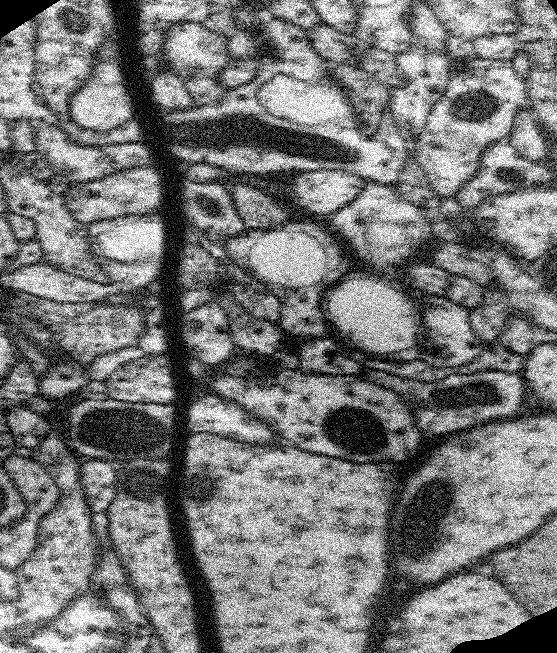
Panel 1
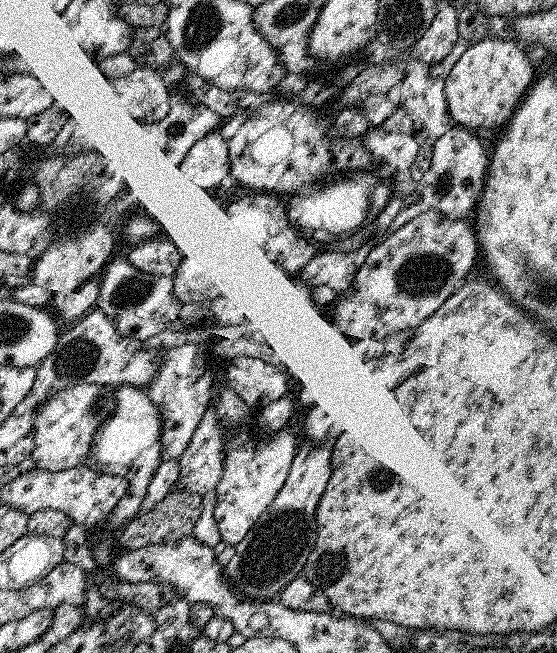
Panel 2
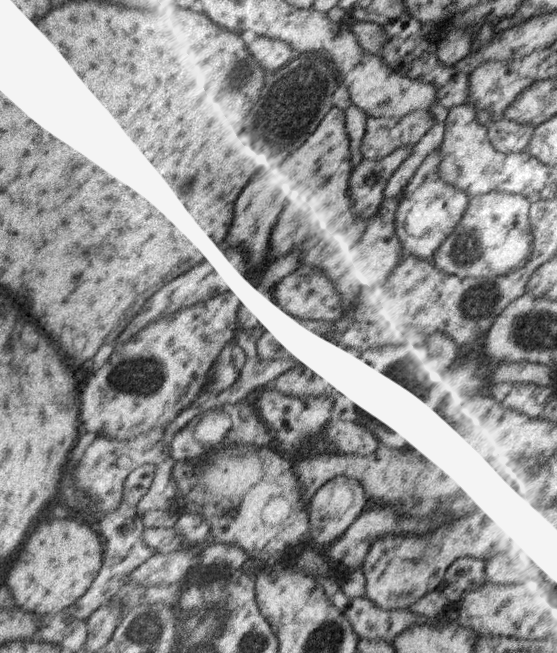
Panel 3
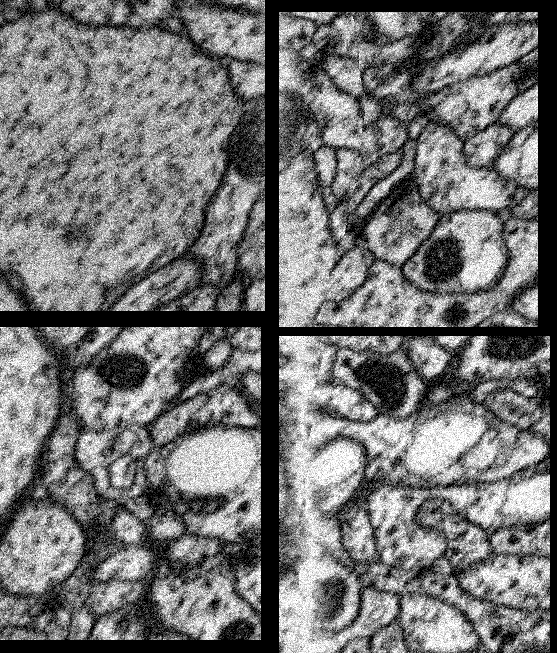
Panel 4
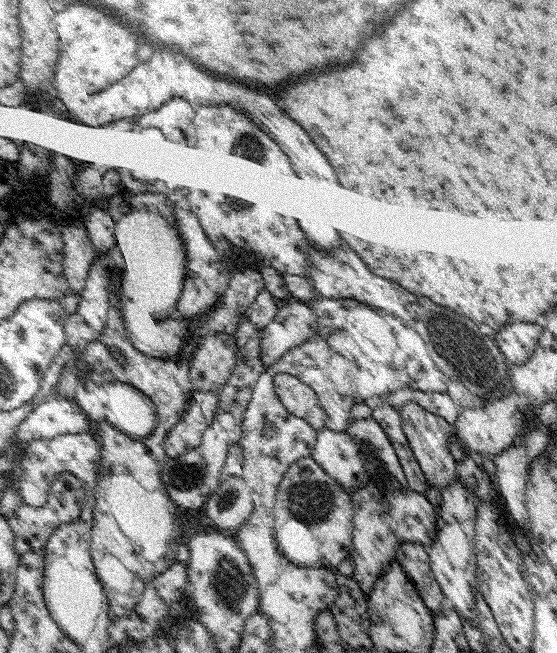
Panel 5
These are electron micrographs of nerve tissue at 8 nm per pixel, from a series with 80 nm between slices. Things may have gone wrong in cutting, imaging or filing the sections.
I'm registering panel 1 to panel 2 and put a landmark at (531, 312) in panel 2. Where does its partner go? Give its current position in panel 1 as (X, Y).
(387, 541)

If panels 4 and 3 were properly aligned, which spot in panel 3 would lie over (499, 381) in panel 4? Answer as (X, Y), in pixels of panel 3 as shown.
(509, 372)

